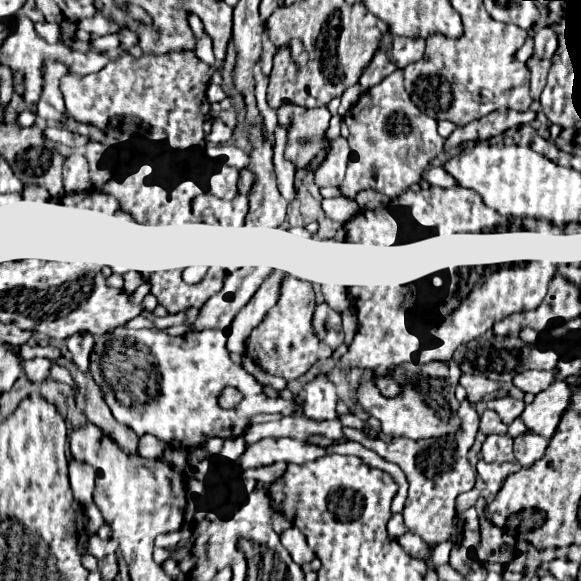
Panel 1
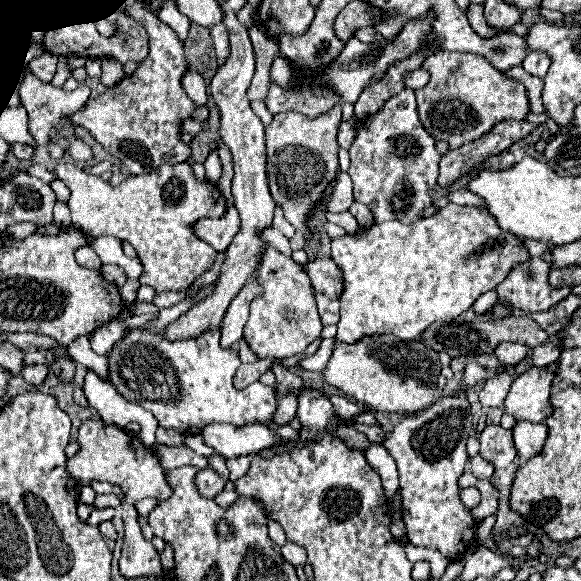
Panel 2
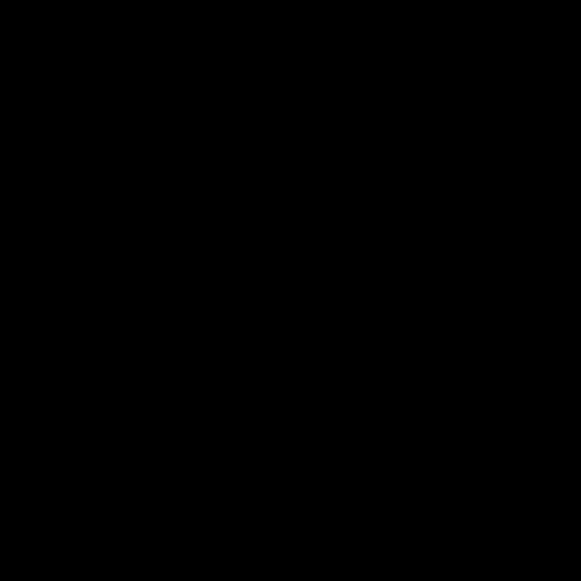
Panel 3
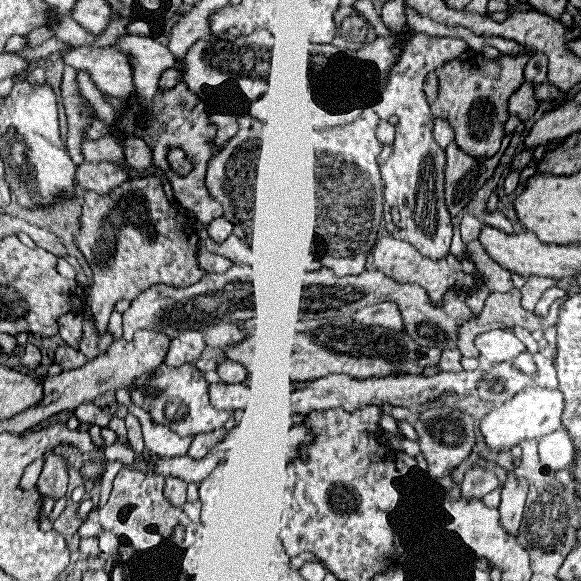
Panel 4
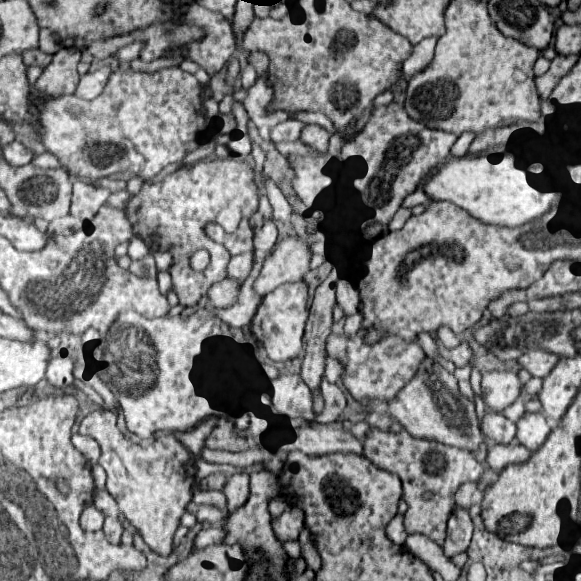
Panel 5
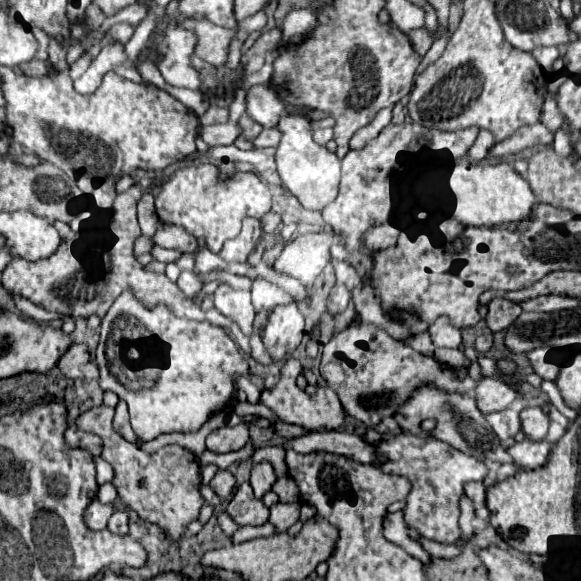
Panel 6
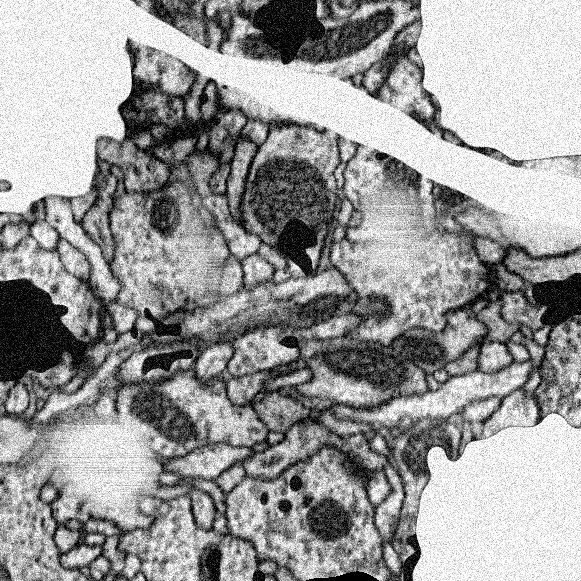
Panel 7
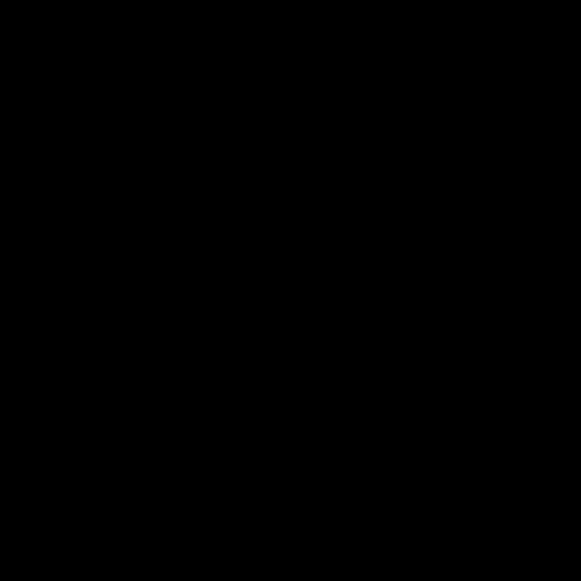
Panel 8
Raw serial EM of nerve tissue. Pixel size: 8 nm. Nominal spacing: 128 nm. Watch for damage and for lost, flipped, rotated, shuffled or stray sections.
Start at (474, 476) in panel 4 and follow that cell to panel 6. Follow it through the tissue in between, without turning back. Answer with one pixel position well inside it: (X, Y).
(527, 454)

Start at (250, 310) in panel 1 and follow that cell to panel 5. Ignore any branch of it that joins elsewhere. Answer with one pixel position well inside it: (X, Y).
(289, 262)

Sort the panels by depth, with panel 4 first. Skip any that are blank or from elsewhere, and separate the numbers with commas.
4, 7, 2, 1, 5, 6

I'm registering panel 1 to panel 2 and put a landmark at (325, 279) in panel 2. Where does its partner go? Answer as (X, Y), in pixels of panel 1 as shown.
(331, 294)

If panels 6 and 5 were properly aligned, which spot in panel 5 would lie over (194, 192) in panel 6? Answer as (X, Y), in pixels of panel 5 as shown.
(195, 190)

